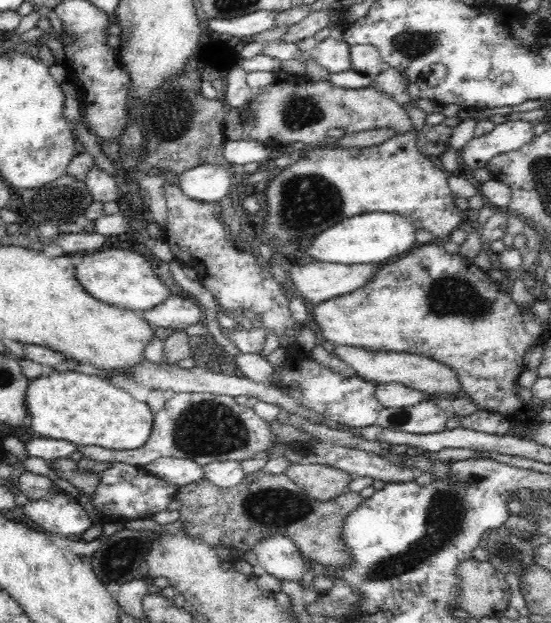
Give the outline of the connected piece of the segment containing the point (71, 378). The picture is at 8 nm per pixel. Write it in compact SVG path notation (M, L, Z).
M47 370L35 380L29 381L26 389L26 406L32 414L30 428L36 435L66 440L76 445L98 445L113 450L135 450L142 447L150 437L154 421L154 413L146 401L135 399L130 393L112 384L108 378L72 370Z

